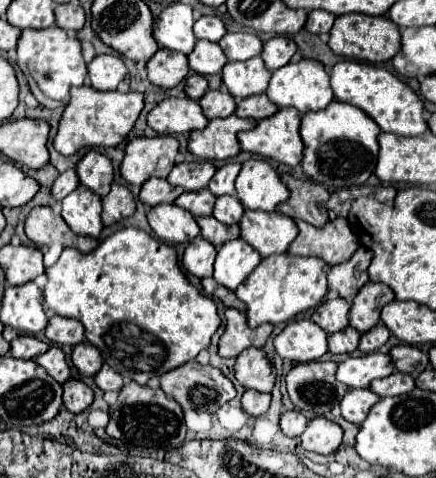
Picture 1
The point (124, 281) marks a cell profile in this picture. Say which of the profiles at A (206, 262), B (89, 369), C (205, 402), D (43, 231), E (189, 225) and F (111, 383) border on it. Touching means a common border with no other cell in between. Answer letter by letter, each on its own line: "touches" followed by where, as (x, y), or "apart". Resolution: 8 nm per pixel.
A: touches (182, 267)
B: touches (96, 348)
C: touches (173, 368)
D: touches (81, 250)
E: touches (165, 241)
F: touches (114, 369)

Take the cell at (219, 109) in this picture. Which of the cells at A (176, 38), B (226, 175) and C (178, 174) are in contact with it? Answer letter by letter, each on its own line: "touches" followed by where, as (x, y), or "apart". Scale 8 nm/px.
A: apart
B: apart
C: apart

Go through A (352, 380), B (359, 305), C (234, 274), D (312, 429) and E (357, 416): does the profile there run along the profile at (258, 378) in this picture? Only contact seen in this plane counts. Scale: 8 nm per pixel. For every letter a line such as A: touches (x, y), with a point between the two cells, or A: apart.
A: apart
B: apart
C: apart
D: apart
E: apart

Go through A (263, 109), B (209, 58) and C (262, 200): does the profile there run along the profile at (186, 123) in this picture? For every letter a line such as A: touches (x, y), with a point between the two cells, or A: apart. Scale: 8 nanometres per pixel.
A: apart
B: apart
C: apart

